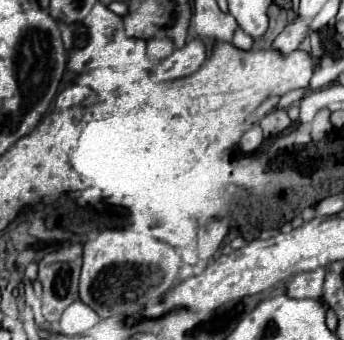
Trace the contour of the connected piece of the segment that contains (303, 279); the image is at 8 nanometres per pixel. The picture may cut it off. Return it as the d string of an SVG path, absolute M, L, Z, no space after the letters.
M325 267L307 273L297 273L295 277L291 277L287 295L295 299L315 299L323 303L323 279L325 279Z

